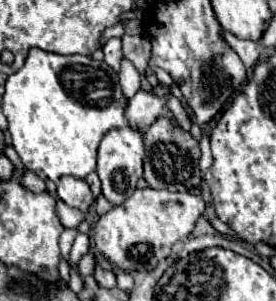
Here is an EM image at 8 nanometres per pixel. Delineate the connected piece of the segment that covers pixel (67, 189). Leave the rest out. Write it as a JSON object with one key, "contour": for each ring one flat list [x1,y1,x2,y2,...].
{"contour":[[71,176,61,178,57,184,57,194,65,204,79,208,81,212,87,212,89,206,95,204,95,198,91,194,89,184,79,178,71,178]]}

